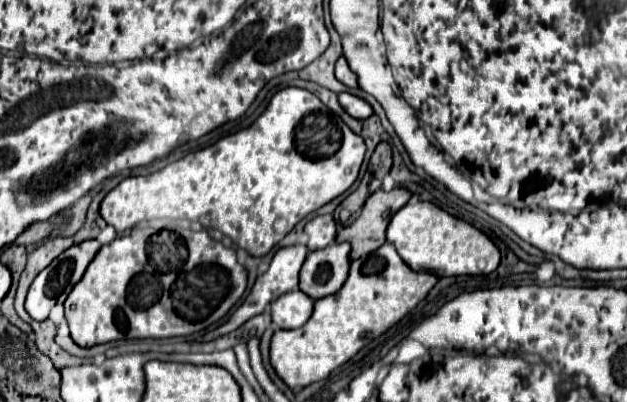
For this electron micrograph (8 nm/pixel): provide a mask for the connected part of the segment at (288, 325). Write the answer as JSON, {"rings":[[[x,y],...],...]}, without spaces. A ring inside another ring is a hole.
{"rings":[[[294,289],[286,293],[284,297],[278,297],[270,305],[270,315],[276,327],[280,329],[298,329],[310,319],[314,301],[302,293],[300,289]]]}

